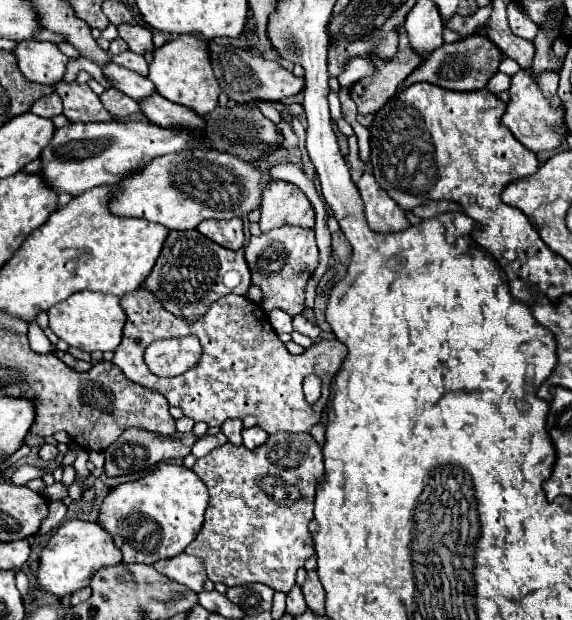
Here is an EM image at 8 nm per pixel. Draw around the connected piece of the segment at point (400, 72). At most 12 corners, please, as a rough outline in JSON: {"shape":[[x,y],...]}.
{"shape":[[399,29],[393,59],[373,59],[377,75],[351,87],[359,113],[379,111],[423,61]]}

